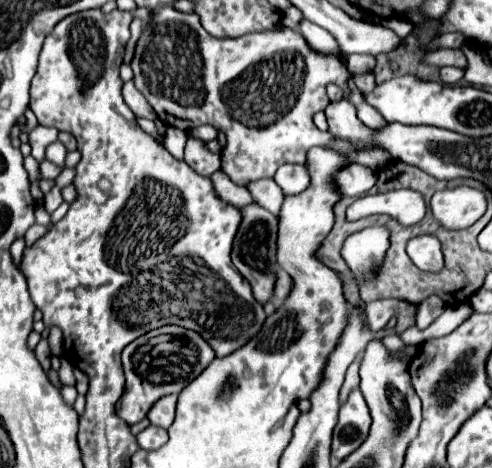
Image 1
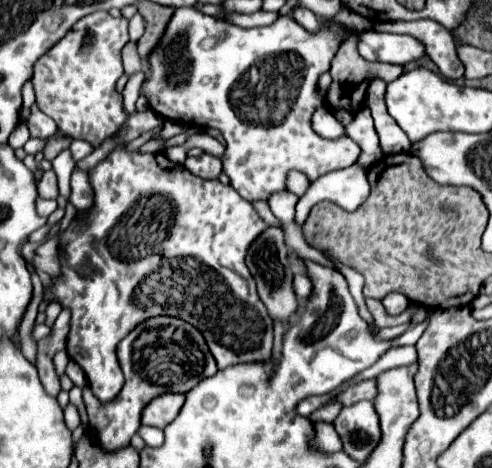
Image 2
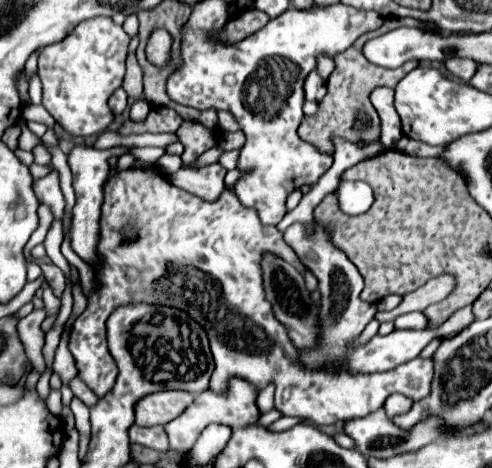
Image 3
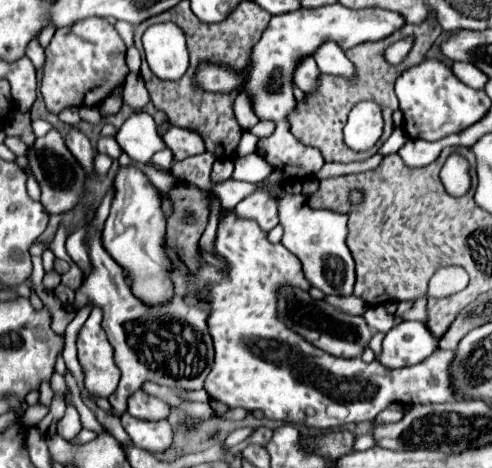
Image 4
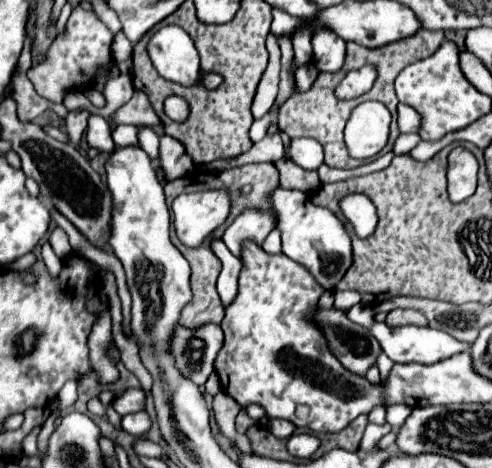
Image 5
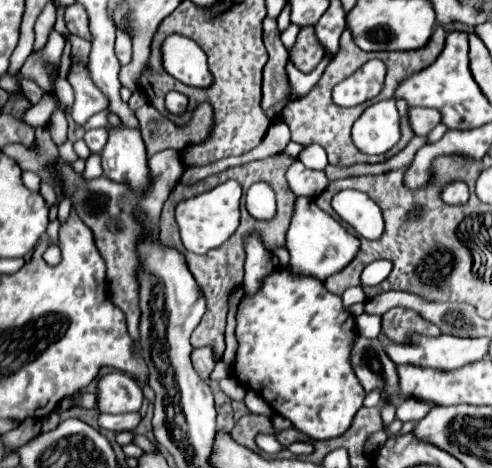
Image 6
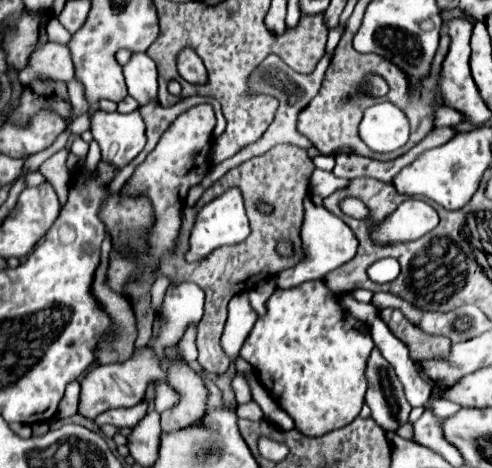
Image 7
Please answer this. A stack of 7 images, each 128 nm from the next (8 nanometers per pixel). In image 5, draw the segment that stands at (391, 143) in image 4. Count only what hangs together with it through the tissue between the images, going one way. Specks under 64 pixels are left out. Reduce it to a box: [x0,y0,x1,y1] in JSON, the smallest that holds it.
[394,134,422,154]

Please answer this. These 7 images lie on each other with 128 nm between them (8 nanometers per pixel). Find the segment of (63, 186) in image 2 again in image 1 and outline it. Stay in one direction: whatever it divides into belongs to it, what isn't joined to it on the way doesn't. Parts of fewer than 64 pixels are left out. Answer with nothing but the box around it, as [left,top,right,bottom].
[46,140,68,168]

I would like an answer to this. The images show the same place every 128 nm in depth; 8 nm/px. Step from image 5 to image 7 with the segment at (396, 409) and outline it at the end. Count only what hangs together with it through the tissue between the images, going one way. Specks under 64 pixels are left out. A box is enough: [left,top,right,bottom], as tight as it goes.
[424,400,460,418]

